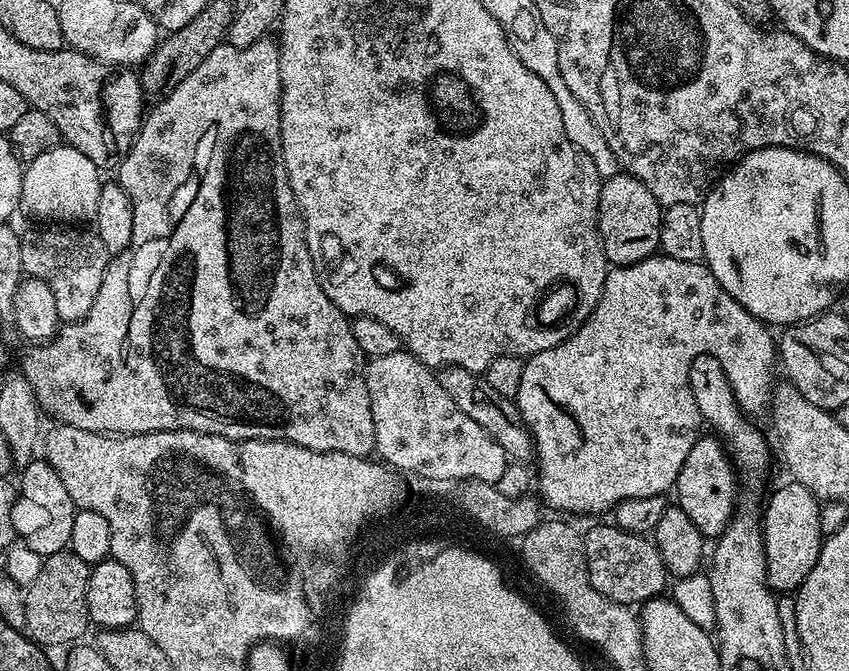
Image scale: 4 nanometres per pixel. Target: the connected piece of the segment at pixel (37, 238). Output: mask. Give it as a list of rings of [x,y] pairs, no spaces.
[[[40,226],[37,232],[23,233],[20,249],[24,272],[33,280],[45,280],[54,290],[61,321],[80,320],[94,306],[102,278],[110,263],[106,246],[96,237],[95,231],[84,226]]]

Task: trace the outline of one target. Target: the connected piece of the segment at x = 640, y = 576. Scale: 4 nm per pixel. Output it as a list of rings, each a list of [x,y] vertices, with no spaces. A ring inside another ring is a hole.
[[[608,522],[594,525],[588,533],[583,533],[582,539],[588,577],[594,590],[604,598],[619,604],[640,606],[645,600],[653,600],[665,591],[664,583],[668,584],[670,577],[659,550],[648,536],[623,532],[615,523]]]

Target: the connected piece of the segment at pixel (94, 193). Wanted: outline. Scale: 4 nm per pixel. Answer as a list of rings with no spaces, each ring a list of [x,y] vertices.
[[[61,146],[27,161],[22,178],[20,208],[36,222],[88,222],[98,210],[101,169],[77,148]]]

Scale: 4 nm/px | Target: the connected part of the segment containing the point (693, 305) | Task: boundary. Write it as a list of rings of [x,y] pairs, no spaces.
[[[657,254],[642,262],[613,267],[606,278],[604,289],[596,297],[593,312],[585,318],[577,331],[560,344],[527,357],[524,362],[522,386],[518,386],[518,394],[514,398],[514,403],[517,410],[522,414],[524,425],[528,427],[528,432],[532,436],[535,463],[540,463],[540,476],[538,472],[539,499],[547,507],[549,504],[550,507],[557,508],[560,512],[611,513],[616,505],[621,504],[623,500],[664,496],[671,493],[675,489],[676,479],[682,470],[682,462],[686,462],[686,454],[690,454],[690,446],[694,446],[694,442],[698,438],[696,427],[702,424],[700,411],[694,402],[694,394],[690,390],[690,362],[694,362],[694,358],[702,354],[710,354],[714,358],[718,358],[718,362],[733,388],[741,393],[748,392],[747,411],[749,413],[767,413],[774,387],[772,375],[778,372],[778,344],[774,336],[771,336],[768,332],[771,332],[769,325],[758,319],[754,314],[747,312],[721,286],[718,278],[714,278],[714,274],[708,269],[707,263],[698,260],[682,262],[678,258]]]

